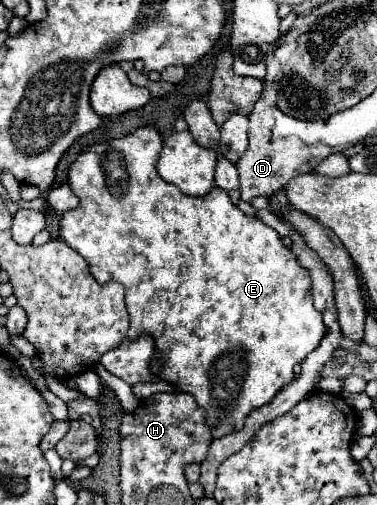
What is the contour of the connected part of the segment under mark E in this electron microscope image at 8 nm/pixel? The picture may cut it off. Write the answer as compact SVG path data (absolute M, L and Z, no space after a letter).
M145 125L145 127L139 127L137 131L125 135L123 139L113 139L109 143L93 145L87 151L79 153L77 161L69 167L69 187L79 197L79 207L63 213L59 235L69 247L73 247L83 259L87 259L87 263L91 265L91 275L97 281L119 281L125 285L125 289L127 289L125 303L127 303L127 311L131 317L129 337L133 339L141 333L149 333L155 339L155 345L157 345L155 365L159 369L155 373L161 379L175 383L179 387L179 391L191 393L195 397L195 401L207 411L207 421L211 425L213 437L219 439L231 431L239 431L251 409L267 405L283 385L293 381L293 377L295 377L293 367L297 363L301 363L311 351L317 349L317 345L321 343L323 333L325 333L325 323L323 323L323 313L313 307L309 269L305 269L297 261L291 247L287 247L283 243L279 233L271 231L257 217L241 213L231 203L229 195L219 187L213 187L203 197L189 197L189 195L183 195L177 187L163 181L157 173L157 159L161 155L161 149L163 149L161 133L153 125Z

